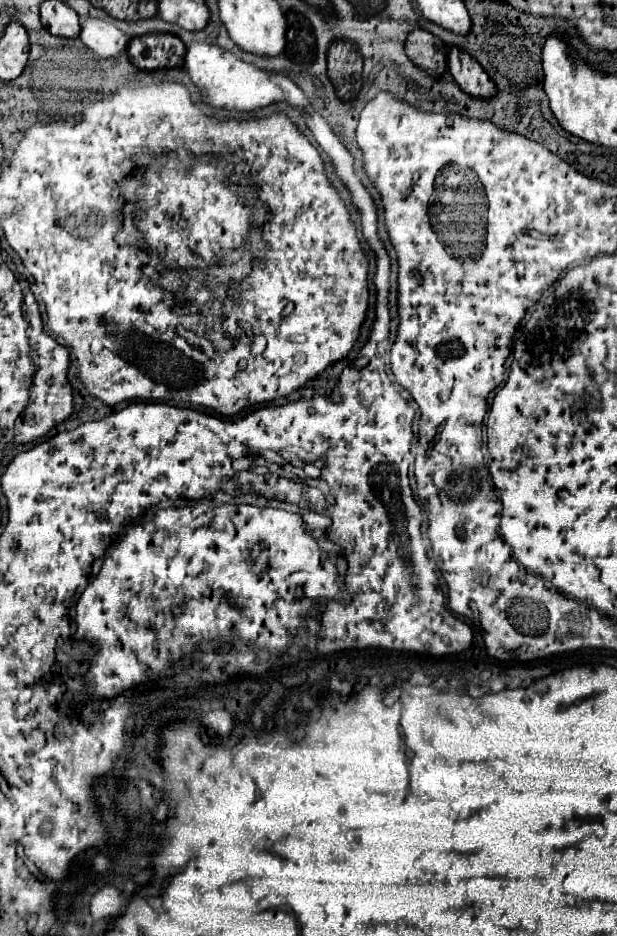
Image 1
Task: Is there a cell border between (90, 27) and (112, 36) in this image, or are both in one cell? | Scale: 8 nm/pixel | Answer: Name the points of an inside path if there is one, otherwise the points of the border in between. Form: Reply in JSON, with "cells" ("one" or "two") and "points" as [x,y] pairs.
{"cells":"one","points":[[101,34]]}

